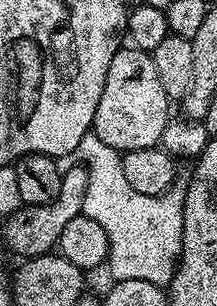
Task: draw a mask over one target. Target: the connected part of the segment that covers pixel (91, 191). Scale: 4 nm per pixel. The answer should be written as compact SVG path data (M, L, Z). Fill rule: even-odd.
M93 133L80 141L76 159L88 173L88 191L84 193L82 214L92 217L108 233L108 268L110 279L152 281L152 285L169 288L174 271L182 258L184 233L184 197L186 188L175 185L162 195L136 193L124 178L120 152L104 145Z

